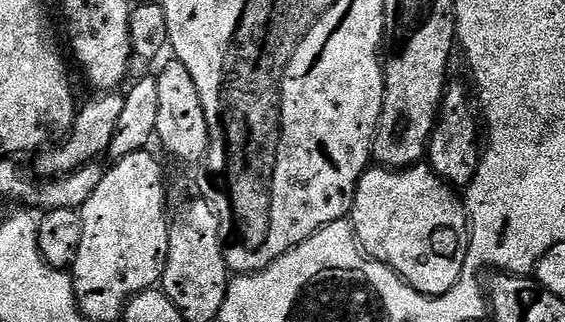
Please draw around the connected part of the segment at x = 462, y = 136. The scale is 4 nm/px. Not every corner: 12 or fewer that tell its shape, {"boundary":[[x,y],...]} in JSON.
{"boundary":[[446,86],[427,162],[457,189],[483,154],[470,88]]}

